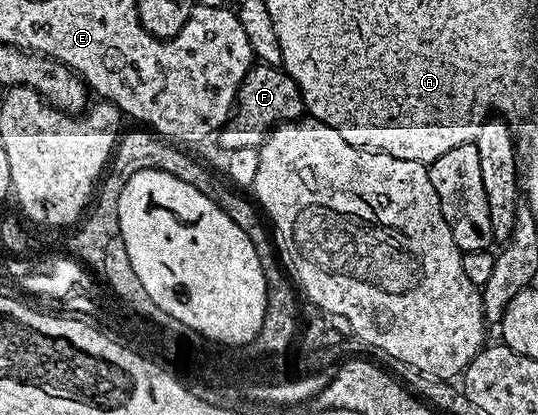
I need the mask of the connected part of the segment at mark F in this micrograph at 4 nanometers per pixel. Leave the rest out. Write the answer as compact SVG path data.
M255 61L238 89L236 109L231 113L229 122L218 131L216 141L226 152L249 146L259 147L279 122L297 122L303 114L302 93L296 80L292 80L292 76L288 76L281 66Z

